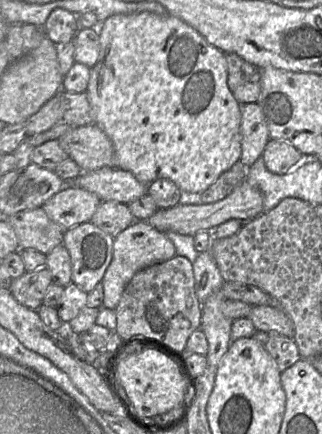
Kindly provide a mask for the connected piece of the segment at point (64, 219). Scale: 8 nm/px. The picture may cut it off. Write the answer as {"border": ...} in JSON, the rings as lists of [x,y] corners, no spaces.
{"border":[[[66,185],[47,200],[41,208],[63,230],[89,222],[101,200],[76,185]]]}

